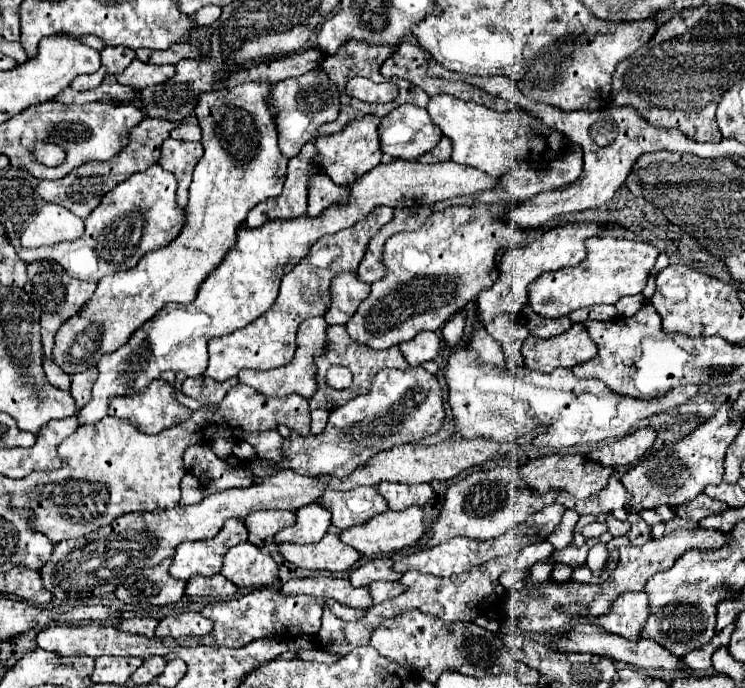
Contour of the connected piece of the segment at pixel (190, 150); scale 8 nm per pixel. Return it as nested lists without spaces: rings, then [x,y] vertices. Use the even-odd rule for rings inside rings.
[[[168,138],[162,144],[162,154],[158,164],[176,176],[180,206],[188,204],[188,188],[192,182],[192,172],[198,160],[202,158],[202,154],[204,148],[200,142],[182,142],[182,140]]]

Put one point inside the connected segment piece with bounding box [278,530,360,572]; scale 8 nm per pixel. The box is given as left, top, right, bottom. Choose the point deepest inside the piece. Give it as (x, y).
(330, 553)

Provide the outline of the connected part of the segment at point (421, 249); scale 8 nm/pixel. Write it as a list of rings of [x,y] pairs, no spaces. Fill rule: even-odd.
[[[510,204],[450,206],[442,212],[432,212],[420,226],[420,230],[398,232],[390,236],[382,252],[386,274],[382,280],[372,284],[368,298],[362,300],[356,314],[346,324],[348,336],[358,344],[366,344],[374,350],[384,350],[412,340],[420,330],[438,330],[442,324],[446,324],[458,310],[472,302],[480,290],[486,290],[496,282],[496,250],[500,250],[502,246],[518,246],[526,240],[526,232],[522,228],[502,220],[508,206]]]

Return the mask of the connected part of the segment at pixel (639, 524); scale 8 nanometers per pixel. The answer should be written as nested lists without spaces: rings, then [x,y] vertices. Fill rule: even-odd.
[[[630,512],[630,514],[628,514],[628,522],[632,524],[632,528],[628,530],[626,538],[628,538],[634,546],[644,544],[644,542],[650,540],[650,526],[648,526],[636,512]]]

